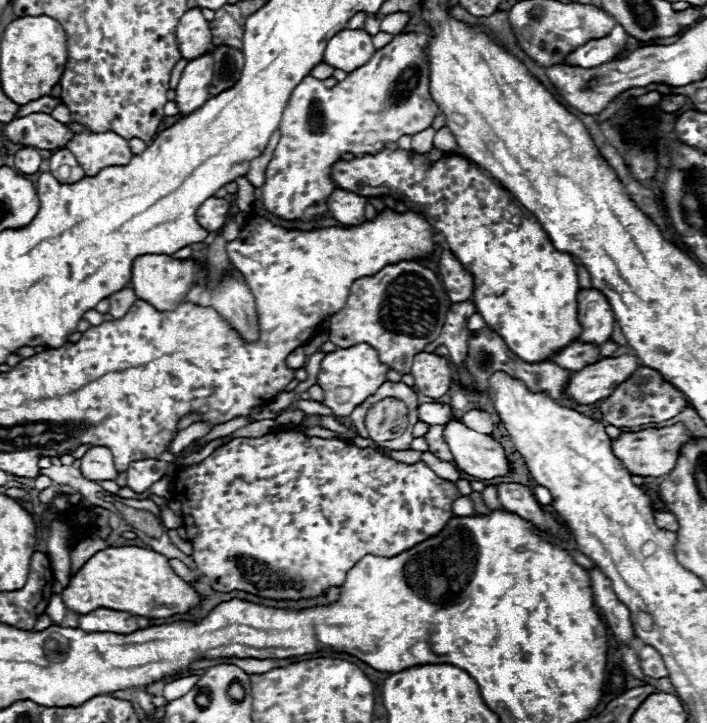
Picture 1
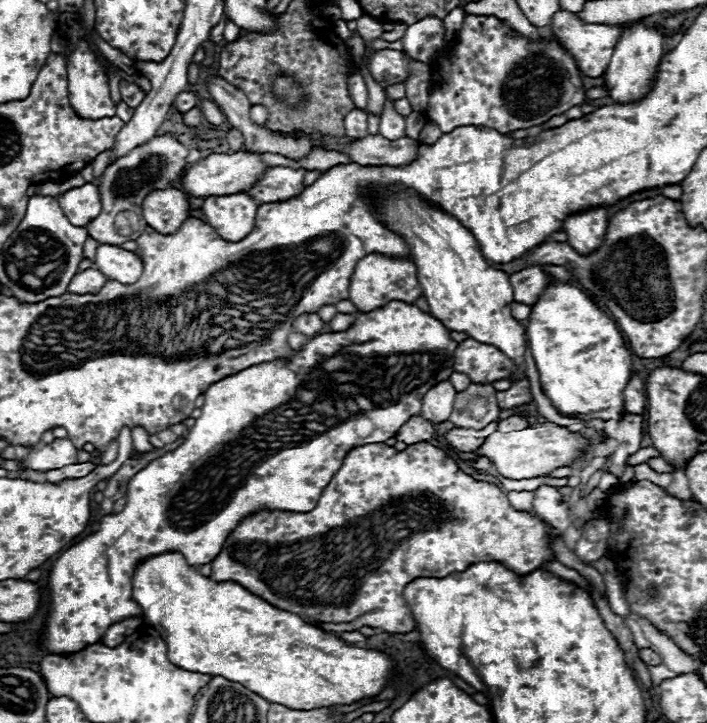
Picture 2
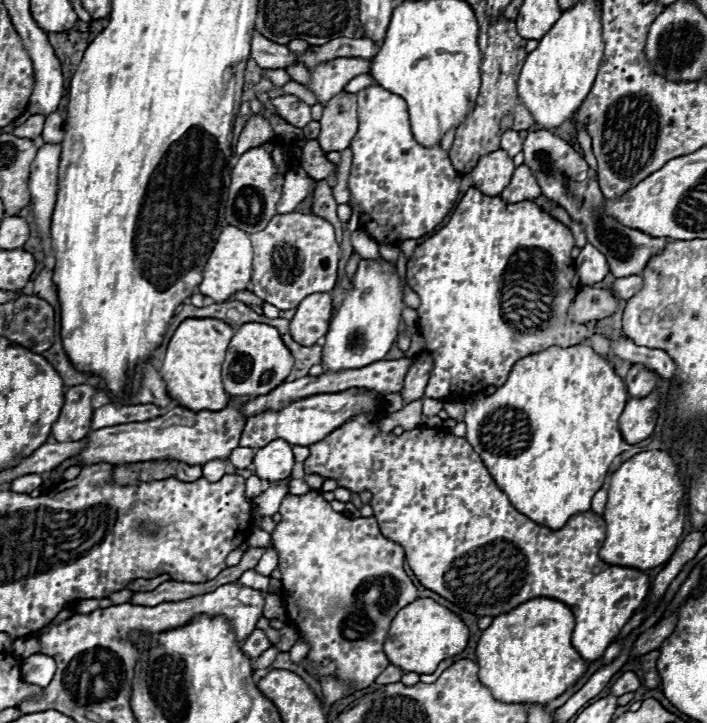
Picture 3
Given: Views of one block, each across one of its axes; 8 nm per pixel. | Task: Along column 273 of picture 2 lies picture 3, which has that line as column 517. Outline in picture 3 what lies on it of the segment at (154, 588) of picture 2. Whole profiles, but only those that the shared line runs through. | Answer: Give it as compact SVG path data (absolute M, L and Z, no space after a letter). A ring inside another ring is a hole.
M532 598L496 616L476 646L480 682L490 688L496 700L510 704L546 704L558 698L586 672L586 660L570 644L574 624L572 610L554 598Z

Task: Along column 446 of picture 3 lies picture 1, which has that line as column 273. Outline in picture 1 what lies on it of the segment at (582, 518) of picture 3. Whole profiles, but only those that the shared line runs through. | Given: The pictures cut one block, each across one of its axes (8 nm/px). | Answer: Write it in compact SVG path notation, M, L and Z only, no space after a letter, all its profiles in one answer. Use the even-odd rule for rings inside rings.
M270 432L260 438L234 438L232 442L224 444L220 450L214 450L206 460L200 464L194 464L186 470L178 470L174 476L174 498L182 504L182 516L184 516L184 530L188 540L194 546L192 558L198 566L198 572L210 580L210 586L218 592L232 592L242 590L260 598L270 600L302 600L302 598L316 598L326 594L330 586L342 586L346 582L348 570L360 562L366 554L374 556L398 556L410 548L414 548L418 542L424 542L426 538L432 538L438 534L446 522L454 516L452 504L460 498L460 490L454 482L444 480L436 476L424 462L416 464L404 464L396 462L388 454L382 454L378 448L358 448L352 442L340 440L340 438L316 438L316 436L304 436L296 432Z

